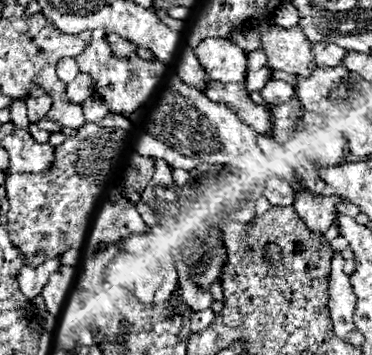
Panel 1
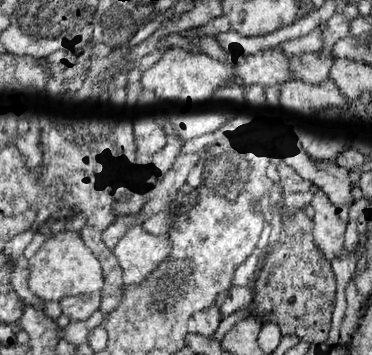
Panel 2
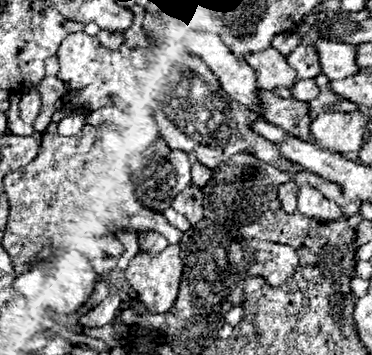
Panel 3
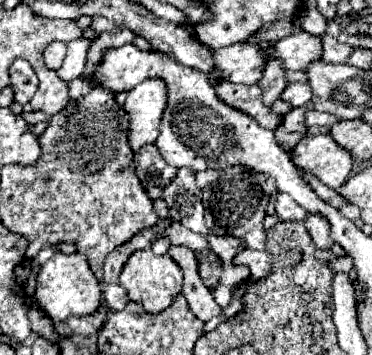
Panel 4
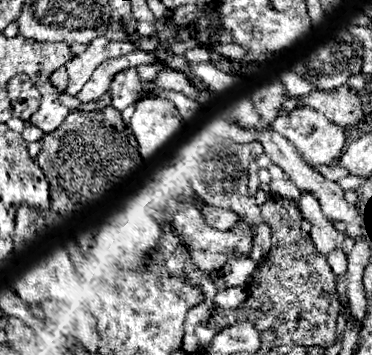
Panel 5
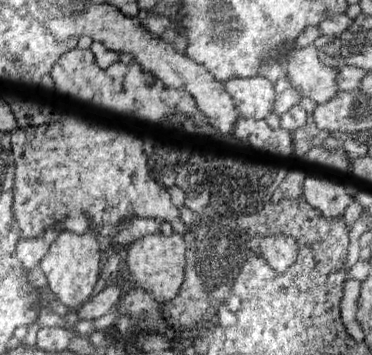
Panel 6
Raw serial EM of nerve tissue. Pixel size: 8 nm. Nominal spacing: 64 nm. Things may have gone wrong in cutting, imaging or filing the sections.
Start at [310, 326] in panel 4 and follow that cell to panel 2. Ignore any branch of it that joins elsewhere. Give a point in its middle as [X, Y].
[294, 285]

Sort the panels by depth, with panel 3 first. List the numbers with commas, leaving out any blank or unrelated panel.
3, 6, 1, 4, 5, 2

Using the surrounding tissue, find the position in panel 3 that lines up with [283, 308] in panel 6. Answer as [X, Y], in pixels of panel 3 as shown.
[282, 313]

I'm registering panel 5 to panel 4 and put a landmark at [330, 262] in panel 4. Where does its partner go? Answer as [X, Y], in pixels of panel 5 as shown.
[323, 237]

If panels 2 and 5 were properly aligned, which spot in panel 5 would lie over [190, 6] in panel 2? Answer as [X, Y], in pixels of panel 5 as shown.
[195, 16]

